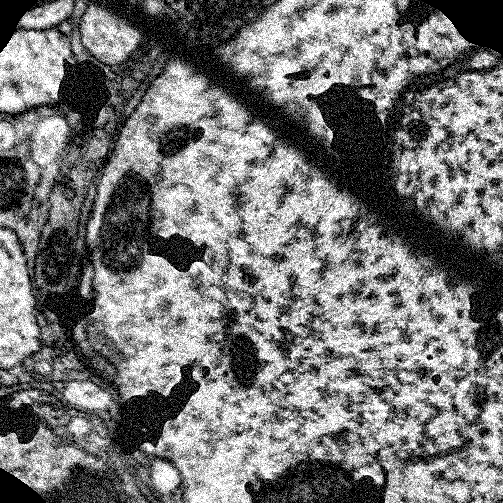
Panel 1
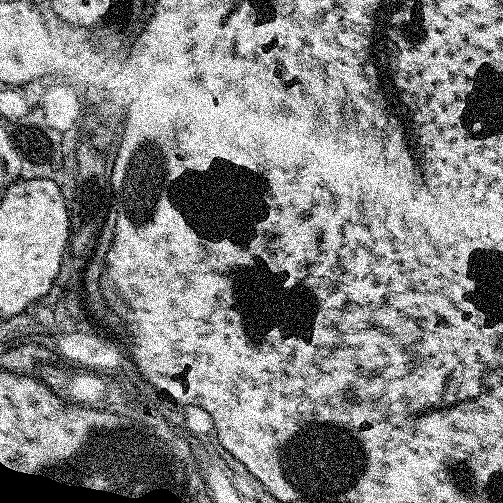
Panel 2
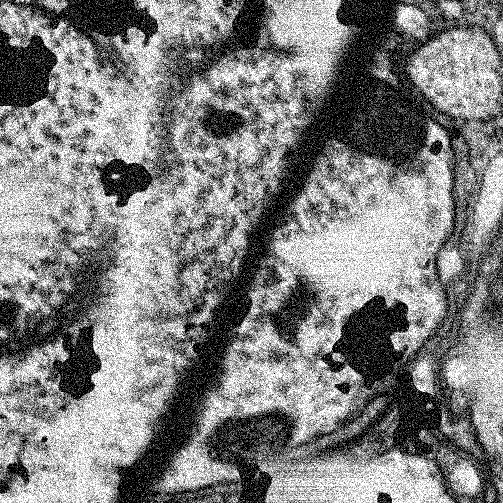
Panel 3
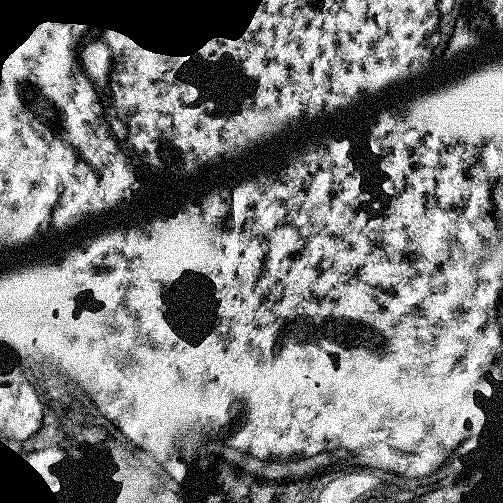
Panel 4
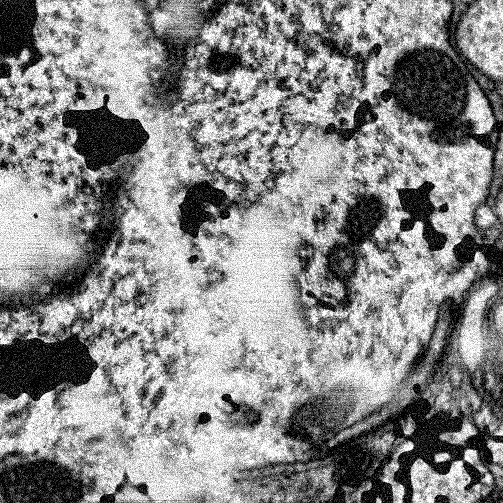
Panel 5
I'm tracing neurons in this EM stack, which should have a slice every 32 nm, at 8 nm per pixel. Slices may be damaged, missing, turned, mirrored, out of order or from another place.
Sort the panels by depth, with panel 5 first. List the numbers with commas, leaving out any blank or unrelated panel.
5, 4, 3, 2, 1

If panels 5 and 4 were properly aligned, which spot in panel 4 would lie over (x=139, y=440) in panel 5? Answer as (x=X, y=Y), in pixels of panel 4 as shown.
(x=59, y=277)

